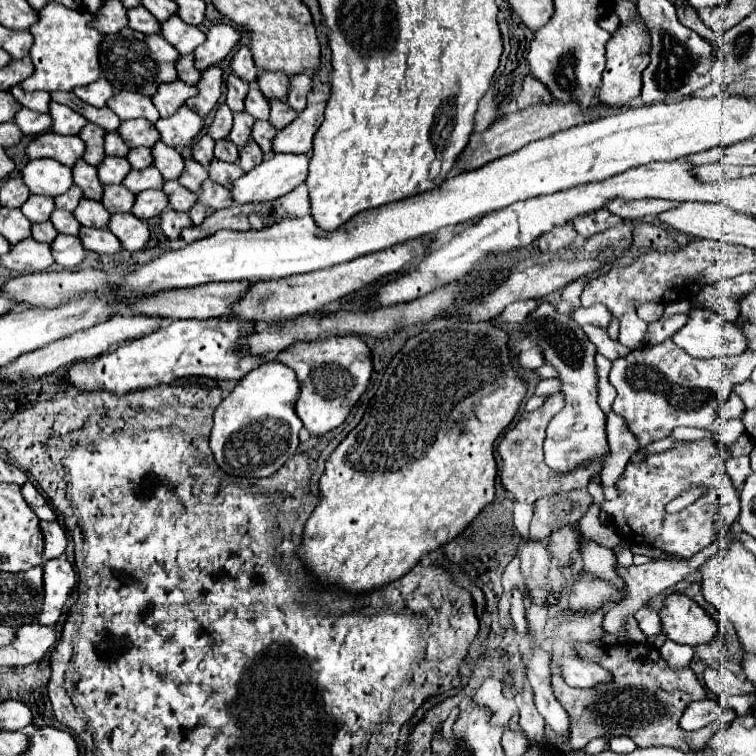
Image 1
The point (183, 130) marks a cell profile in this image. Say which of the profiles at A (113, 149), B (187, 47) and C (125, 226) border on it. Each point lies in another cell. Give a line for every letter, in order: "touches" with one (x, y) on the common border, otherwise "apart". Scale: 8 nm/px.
A: apart
B: apart
C: apart

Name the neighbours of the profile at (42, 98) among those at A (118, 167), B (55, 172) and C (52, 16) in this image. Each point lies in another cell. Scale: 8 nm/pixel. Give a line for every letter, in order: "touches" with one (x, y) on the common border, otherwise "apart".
A: apart
B: apart
C: touches (33, 91)

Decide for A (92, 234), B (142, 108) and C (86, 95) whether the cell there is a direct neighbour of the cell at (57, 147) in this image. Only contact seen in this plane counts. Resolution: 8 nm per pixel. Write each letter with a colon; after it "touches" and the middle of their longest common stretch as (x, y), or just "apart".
A: apart
B: apart
C: apart

